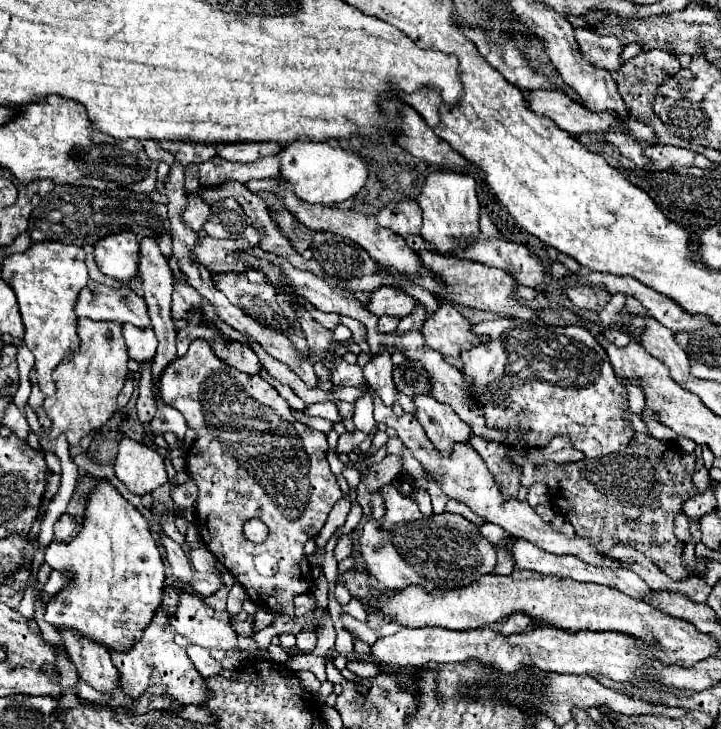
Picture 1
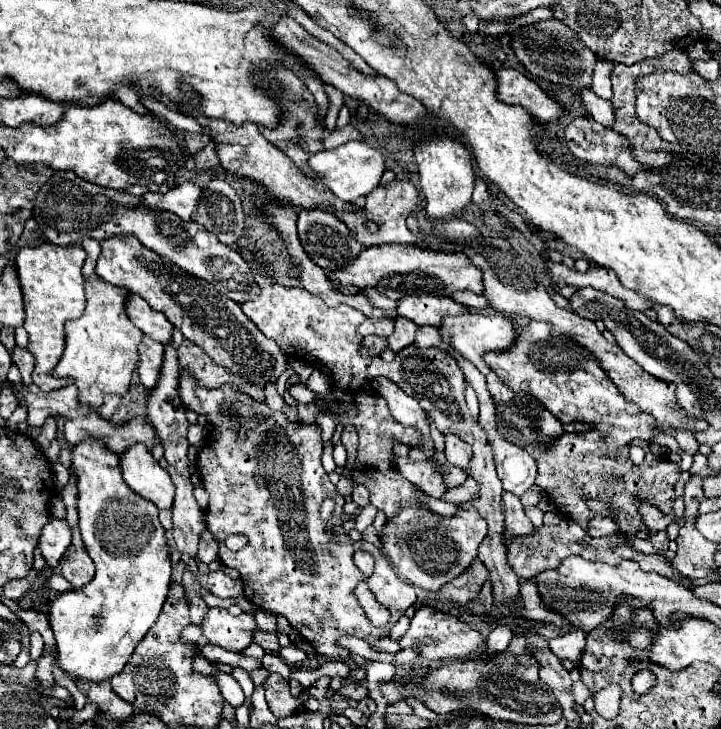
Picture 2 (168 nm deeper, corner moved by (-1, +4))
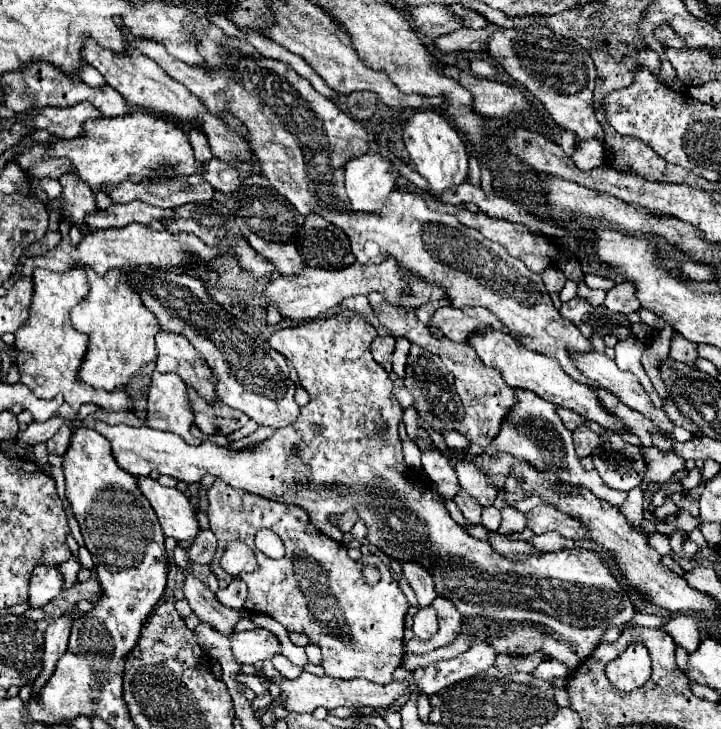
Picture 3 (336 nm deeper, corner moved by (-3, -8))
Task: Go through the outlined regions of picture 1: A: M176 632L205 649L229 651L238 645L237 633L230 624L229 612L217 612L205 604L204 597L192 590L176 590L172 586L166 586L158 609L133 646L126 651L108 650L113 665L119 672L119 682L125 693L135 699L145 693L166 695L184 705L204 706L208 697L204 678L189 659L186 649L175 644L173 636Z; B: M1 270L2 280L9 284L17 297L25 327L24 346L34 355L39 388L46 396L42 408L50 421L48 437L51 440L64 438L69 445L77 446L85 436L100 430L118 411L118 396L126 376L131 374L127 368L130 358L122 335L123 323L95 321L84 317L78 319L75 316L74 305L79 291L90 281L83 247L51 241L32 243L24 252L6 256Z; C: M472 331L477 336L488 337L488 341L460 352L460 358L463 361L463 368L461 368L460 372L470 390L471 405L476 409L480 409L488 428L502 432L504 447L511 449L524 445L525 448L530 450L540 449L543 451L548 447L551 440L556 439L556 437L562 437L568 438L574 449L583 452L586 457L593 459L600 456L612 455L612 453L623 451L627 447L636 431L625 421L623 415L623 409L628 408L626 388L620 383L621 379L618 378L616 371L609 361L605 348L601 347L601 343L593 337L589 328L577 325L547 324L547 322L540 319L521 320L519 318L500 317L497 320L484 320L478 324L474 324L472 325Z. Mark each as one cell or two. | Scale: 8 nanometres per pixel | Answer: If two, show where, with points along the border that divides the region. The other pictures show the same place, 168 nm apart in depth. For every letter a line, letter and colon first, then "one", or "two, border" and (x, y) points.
A: two, border (177, 590), (176, 604), (167, 619), (167, 622), (176, 631)
B: two, border (78, 319), (77, 351), (52, 372), (55, 390), (51, 396), (46, 397)
C: one

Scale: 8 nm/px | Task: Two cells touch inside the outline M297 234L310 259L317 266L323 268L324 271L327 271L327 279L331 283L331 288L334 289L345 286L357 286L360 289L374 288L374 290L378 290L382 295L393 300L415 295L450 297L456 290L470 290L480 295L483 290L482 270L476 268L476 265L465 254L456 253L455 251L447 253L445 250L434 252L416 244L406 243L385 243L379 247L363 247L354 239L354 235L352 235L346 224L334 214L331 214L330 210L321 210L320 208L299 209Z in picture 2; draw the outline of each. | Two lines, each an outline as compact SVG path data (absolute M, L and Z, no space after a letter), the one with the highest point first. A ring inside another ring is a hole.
M320 208L299 209L297 234L306 254L324 271L344 268L363 250L363 246L354 239L354 235L346 224L334 214L331 214L330 210L321 210Z
M385 243L379 247L363 247L358 256L342 269L327 271L331 288L345 286L374 288L393 300L405 296L435 295L450 297L456 290L467 290L480 295L483 290L482 270L476 268L465 254L434 252L416 244Z

